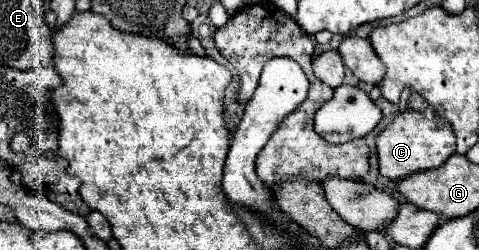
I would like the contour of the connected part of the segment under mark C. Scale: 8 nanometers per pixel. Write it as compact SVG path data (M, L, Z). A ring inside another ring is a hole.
M420 94L410 96L410 104L406 112L400 112L378 136L378 162L380 162L380 174L390 180L402 180L408 174L416 174L422 170L434 170L444 164L448 156L456 150L456 136L446 120L442 120L430 104Z

